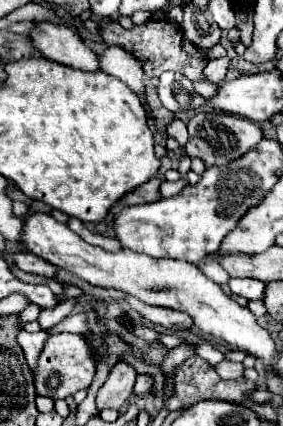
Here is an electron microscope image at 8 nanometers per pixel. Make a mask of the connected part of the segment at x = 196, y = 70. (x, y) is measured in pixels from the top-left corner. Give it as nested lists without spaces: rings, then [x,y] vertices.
[[[158,16],[146,24],[140,24],[140,26],[134,26],[132,30],[124,30],[116,20],[102,20],[100,22],[100,36],[102,40],[106,42],[106,46],[120,46],[124,48],[126,52],[130,52],[144,68],[144,74],[146,76],[160,76],[162,72],[166,70],[172,70],[172,72],[180,72],[184,74],[186,78],[190,78],[192,82],[196,80],[204,80],[202,76],[202,70],[206,66],[204,60],[196,58],[196,56],[188,56],[182,48],[182,28],[178,22],[166,18],[166,16]]]

